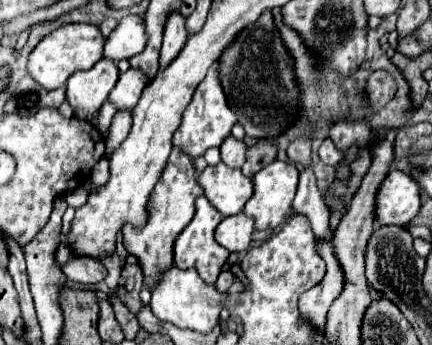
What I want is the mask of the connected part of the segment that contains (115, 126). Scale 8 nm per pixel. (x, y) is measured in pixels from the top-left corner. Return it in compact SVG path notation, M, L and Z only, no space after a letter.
M116 113L114 115L114 121L110 125L110 131L108 131L108 137L106 137L106 149L110 151L116 151L120 147L120 143L124 141L124 137L128 135L128 129L130 129L130 113Z

